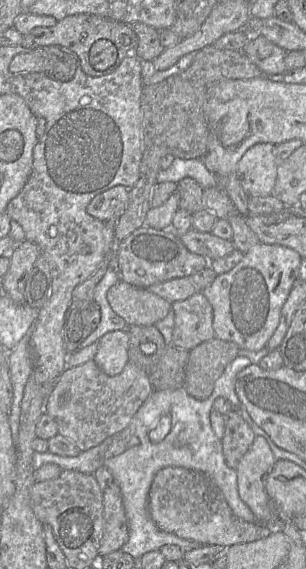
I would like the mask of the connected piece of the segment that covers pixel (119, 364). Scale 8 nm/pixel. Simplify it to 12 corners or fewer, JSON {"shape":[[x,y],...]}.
{"shape":[[127,330],[108,332],[94,362],[108,376],[129,362]]}

